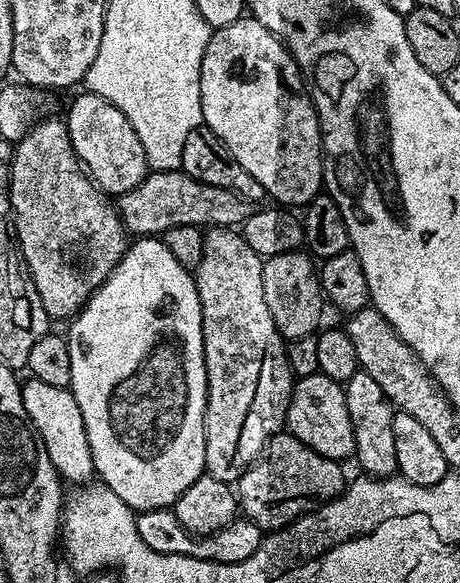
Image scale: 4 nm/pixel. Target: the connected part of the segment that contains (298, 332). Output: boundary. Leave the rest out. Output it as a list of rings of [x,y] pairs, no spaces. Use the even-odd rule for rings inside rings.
[[[302,250],[276,254],[263,259],[262,273],[264,302],[268,302],[272,322],[276,322],[276,330],[283,340],[289,342],[301,336],[311,335],[319,327],[318,319],[322,316],[322,304],[324,305],[320,272],[315,261]]]

